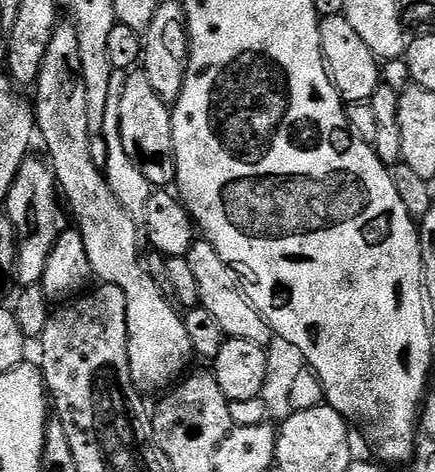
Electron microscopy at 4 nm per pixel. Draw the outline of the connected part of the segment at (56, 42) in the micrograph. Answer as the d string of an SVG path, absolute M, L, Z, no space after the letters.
M56 23L41 62L41 74L33 85L37 132L41 140L43 136L48 152L46 155L62 199L75 215L74 227L85 242L85 254L89 254L92 273L102 283L112 284L124 291L127 303L127 353L135 387L143 394L162 393L188 371L187 363L193 360L189 334L185 331L183 316L176 305L167 300L161 290L157 290L157 282L153 282L148 274L141 252L139 256L141 228L136 217L130 216L121 202L113 198L113 190L109 190L104 170L98 169L90 157L92 133L85 106L81 46L74 23L63 23Z

